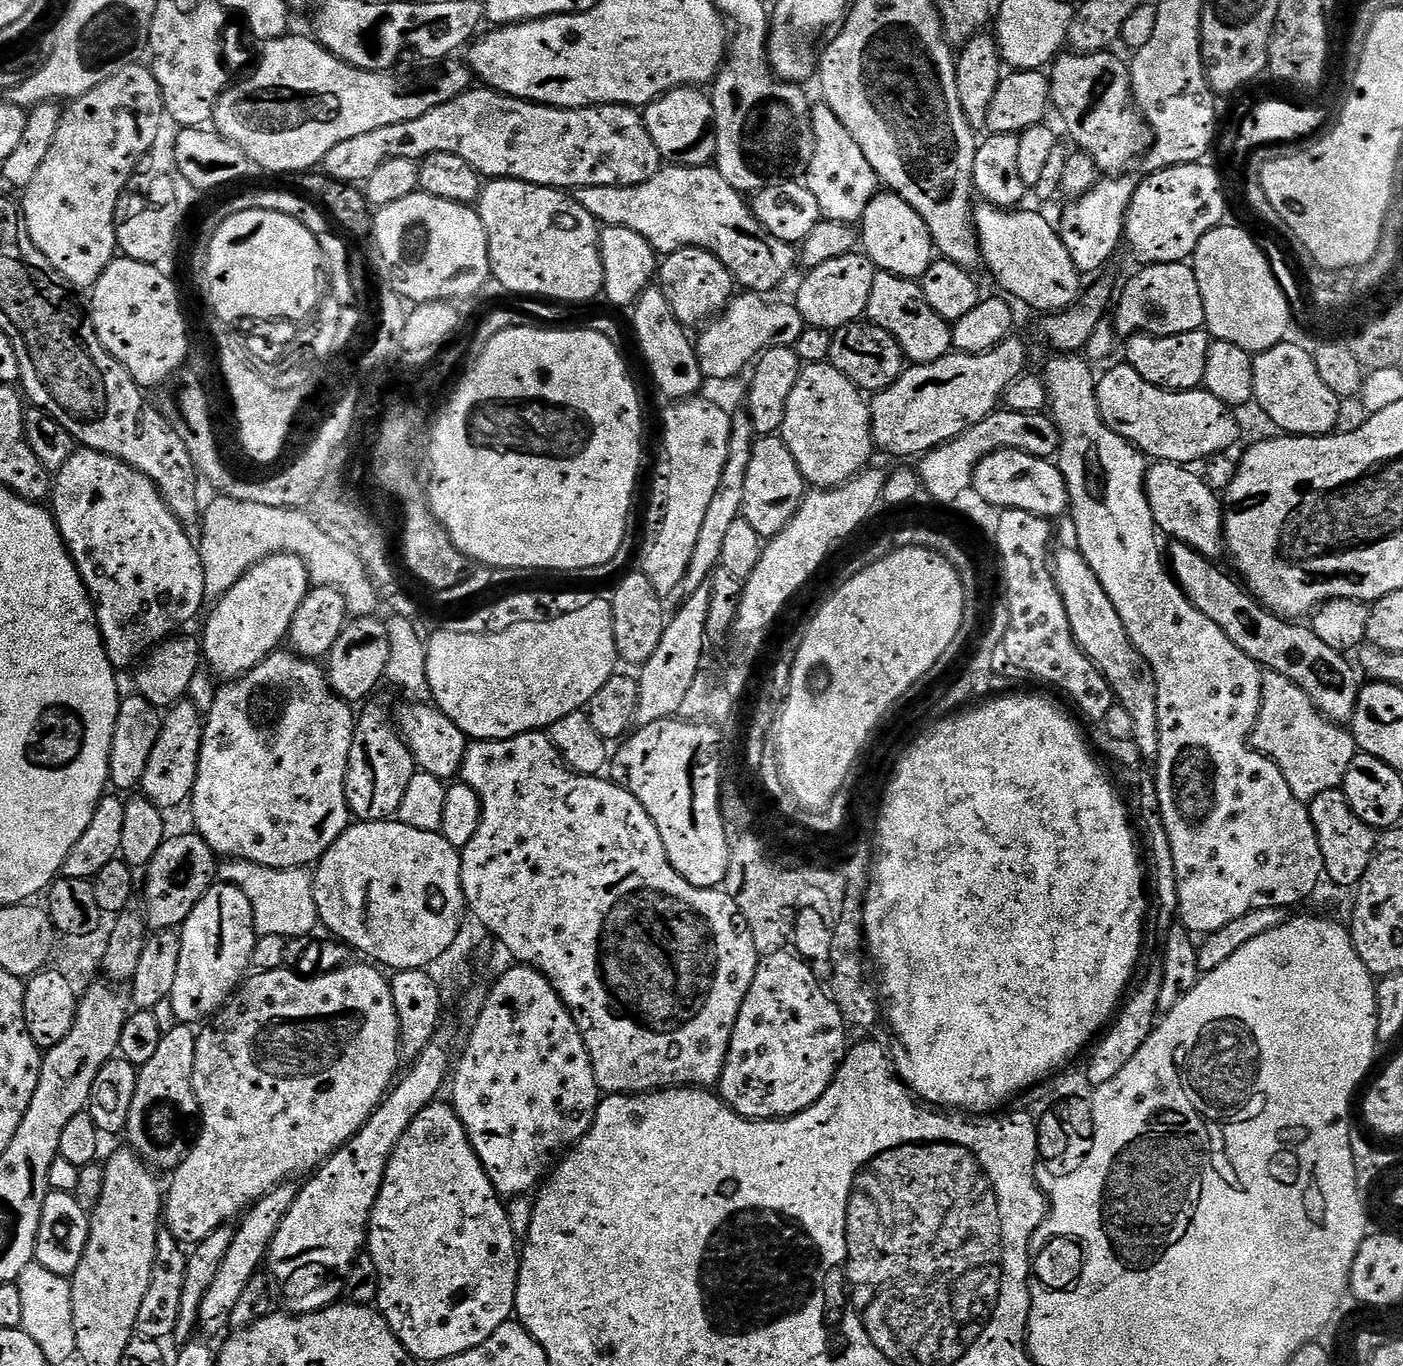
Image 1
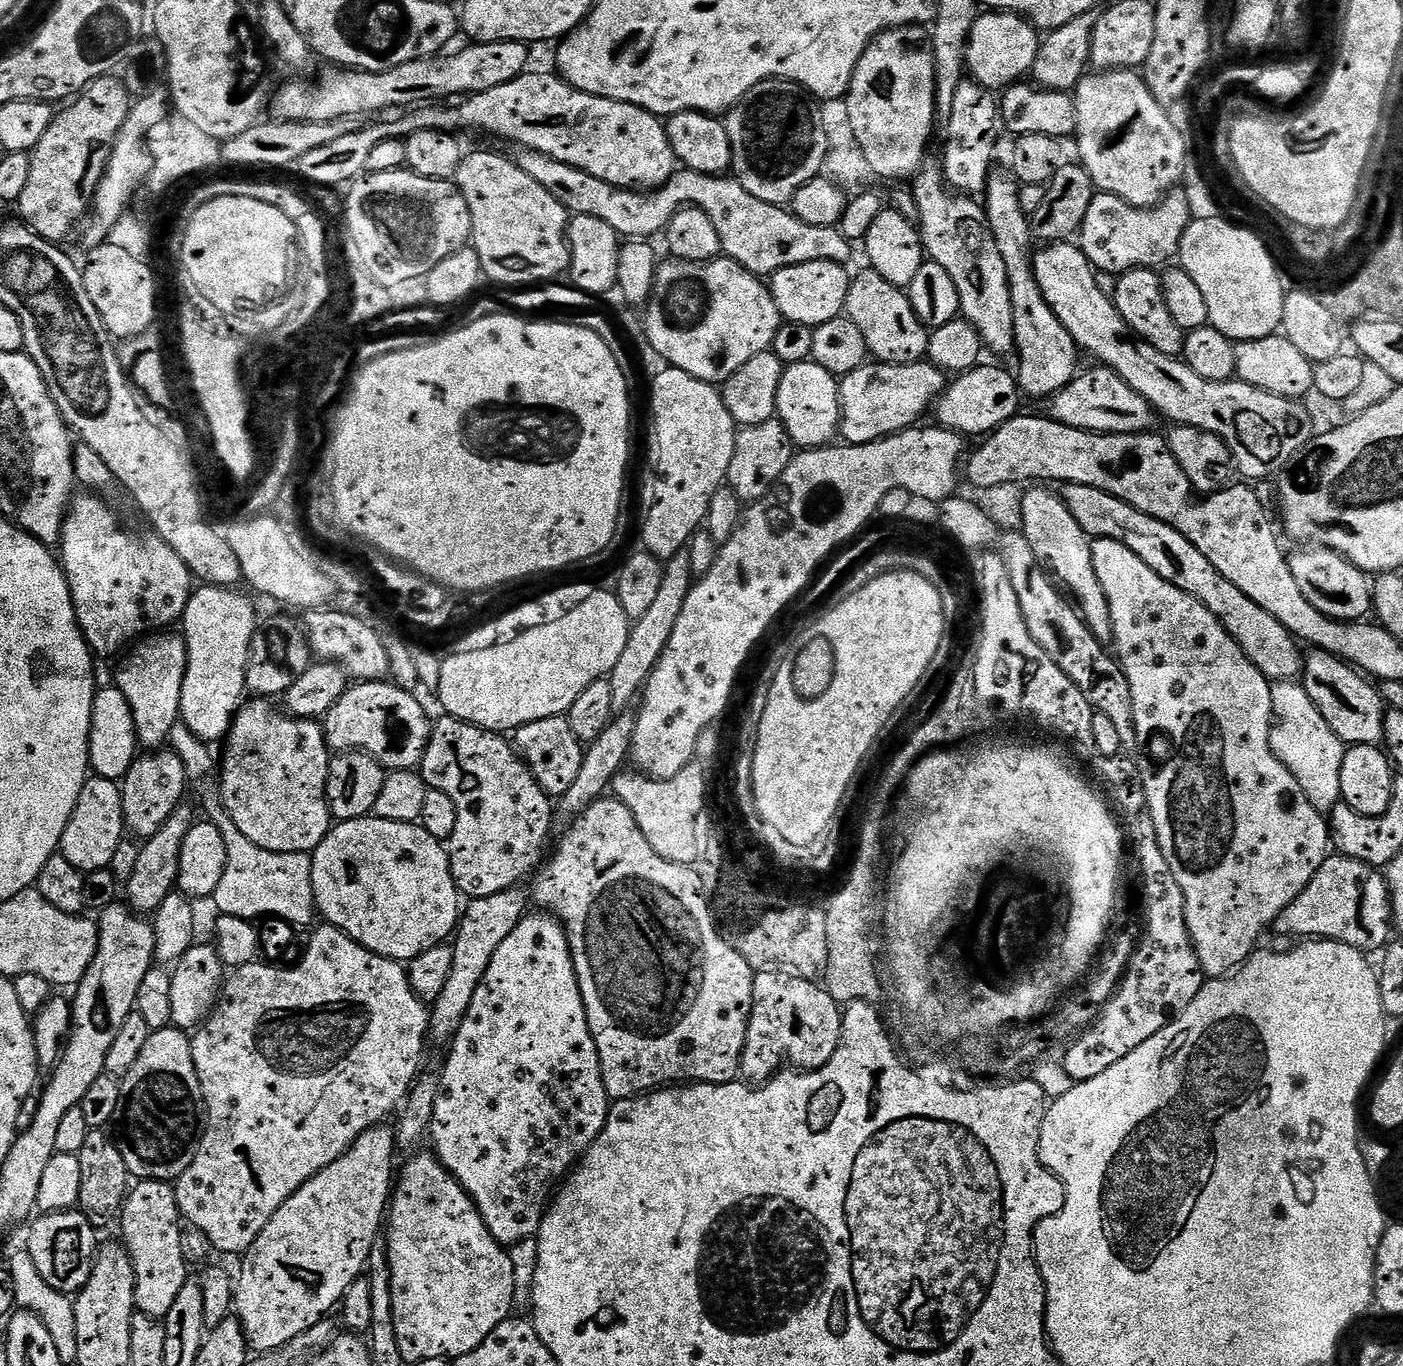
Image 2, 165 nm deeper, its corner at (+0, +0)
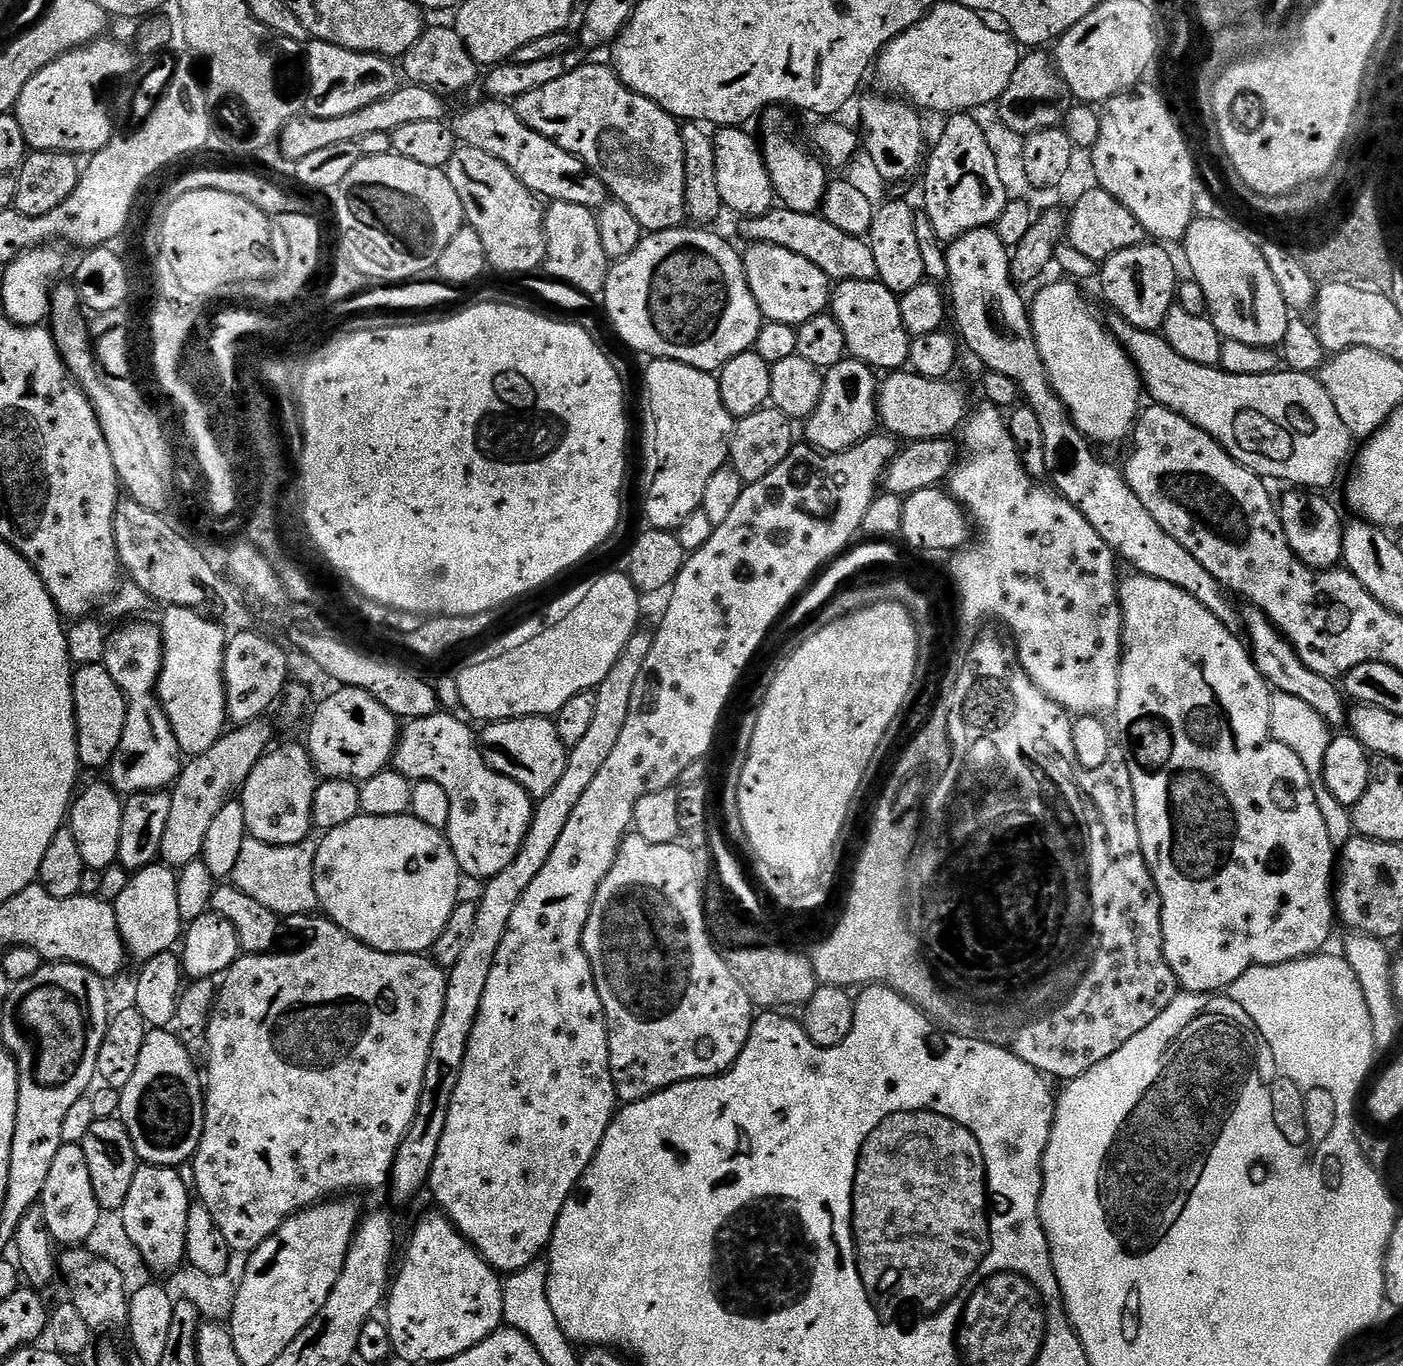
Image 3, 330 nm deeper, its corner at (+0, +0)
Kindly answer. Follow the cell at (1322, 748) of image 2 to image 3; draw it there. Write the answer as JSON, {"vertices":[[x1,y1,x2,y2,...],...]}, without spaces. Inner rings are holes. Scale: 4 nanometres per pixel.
{"vertices":[[1273,691,1270,698,1270,730,1272,737,1282,742,1282,746,1290,746,1290,750,1298,754,1302,766,1306,766,1306,774,1312,778,1312,789,1316,795,1318,810,1322,810,1322,822,1326,822,1326,834,1330,834,1332,847,1336,850,1344,848,1346,842,1350,842,1354,835,1352,813,1349,805,1338,802,1338,798,1334,798,1330,790,1326,790,1322,774,1326,750,1330,750,1330,742,1334,735,1333,729,1329,728,1322,714,1316,713,1309,703,1292,694]]}

